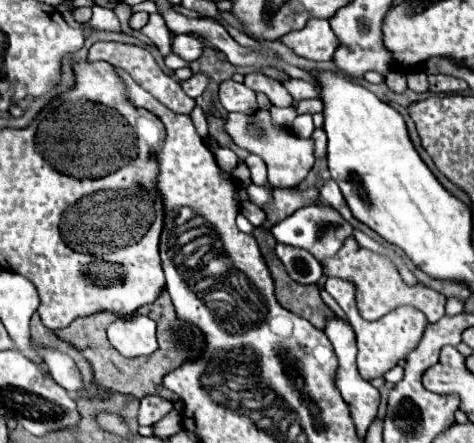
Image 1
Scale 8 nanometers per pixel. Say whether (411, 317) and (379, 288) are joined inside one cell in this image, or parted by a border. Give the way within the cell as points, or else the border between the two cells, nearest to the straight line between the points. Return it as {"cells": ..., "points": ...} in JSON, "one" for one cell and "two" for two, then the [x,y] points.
{"cells":"two","points":[[374,321],[380,320],[385,314],[391,312],[392,309],[398,308],[400,305],[411,305],[424,312],[428,323]]}

